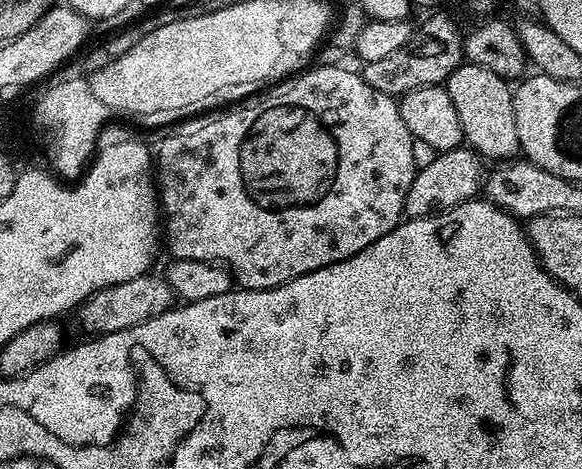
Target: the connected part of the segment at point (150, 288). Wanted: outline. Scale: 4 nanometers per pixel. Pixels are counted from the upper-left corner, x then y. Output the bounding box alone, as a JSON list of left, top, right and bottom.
[76,271,175,335]

